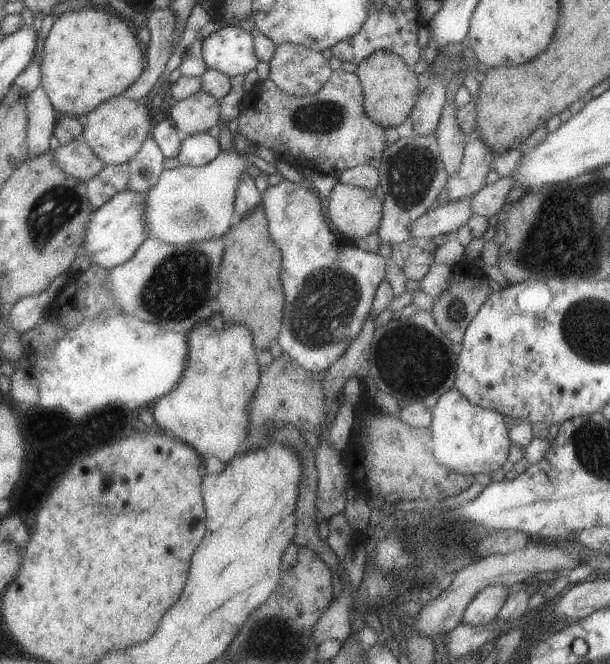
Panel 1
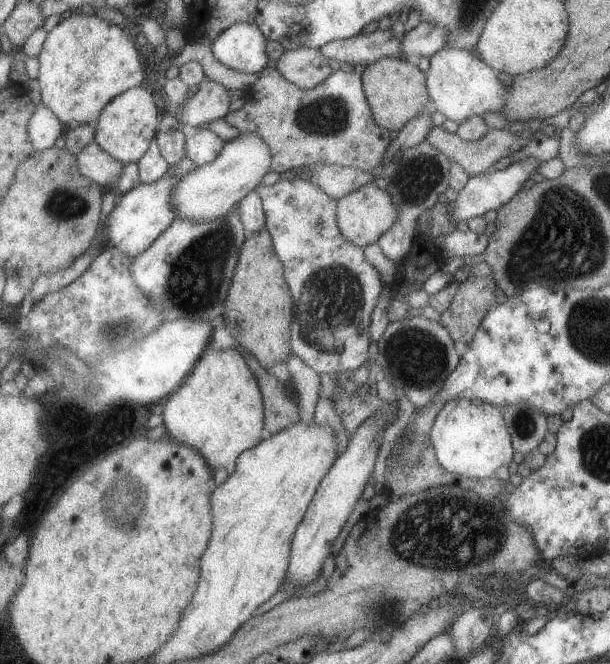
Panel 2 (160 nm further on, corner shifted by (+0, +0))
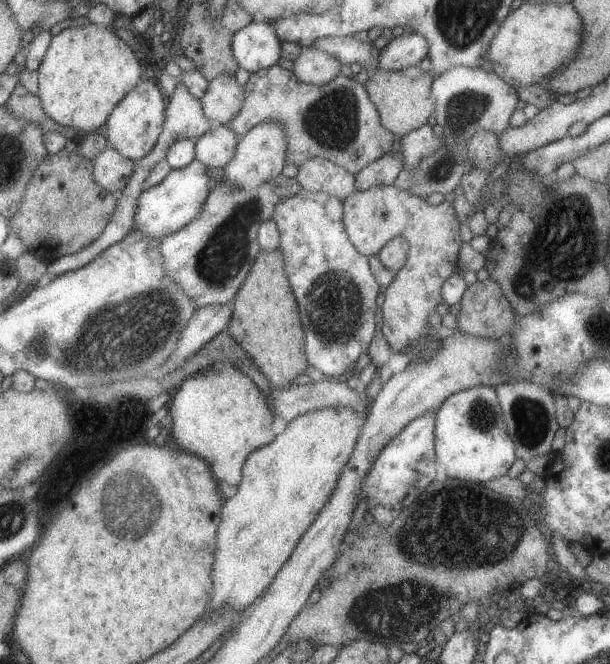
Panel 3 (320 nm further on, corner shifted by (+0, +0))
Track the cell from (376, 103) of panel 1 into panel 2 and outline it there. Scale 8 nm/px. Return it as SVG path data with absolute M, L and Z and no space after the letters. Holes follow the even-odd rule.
M383 57L364 67L360 79L375 124L388 132L398 131L430 102L425 72L419 70L415 61Z

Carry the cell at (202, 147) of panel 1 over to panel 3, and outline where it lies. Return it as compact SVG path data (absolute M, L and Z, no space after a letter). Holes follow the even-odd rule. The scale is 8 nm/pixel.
M214 124L194 140L195 159L207 167L223 167L233 158L240 138L227 125Z

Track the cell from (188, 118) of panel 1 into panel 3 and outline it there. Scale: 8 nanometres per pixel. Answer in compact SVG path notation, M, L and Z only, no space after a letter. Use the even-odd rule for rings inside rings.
M219 75L208 82L206 93L199 99L202 113L214 124L226 125L242 107L244 103L244 87L237 83L234 75Z

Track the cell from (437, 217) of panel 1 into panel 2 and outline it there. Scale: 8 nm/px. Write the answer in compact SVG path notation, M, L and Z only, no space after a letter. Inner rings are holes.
M526 157L524 160L511 163L504 170L487 170L481 174L469 177L465 186L458 192L456 199L449 203L452 219L455 222L467 220L475 215L483 215L487 210L497 210L502 204L509 202L511 197L521 188L525 182L537 170L538 161L534 157Z

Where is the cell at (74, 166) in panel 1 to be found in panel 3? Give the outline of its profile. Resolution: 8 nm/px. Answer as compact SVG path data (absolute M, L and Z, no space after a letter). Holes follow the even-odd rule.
M108 146L92 158L93 178L118 199L132 173L134 165L131 162L131 159L121 156Z

